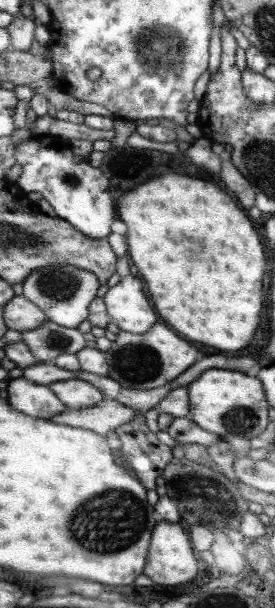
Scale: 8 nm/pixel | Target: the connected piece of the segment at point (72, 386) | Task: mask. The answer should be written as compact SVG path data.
M79 378L56 381L49 386L66 404L66 407L71 409L93 407L104 399L98 388Z

